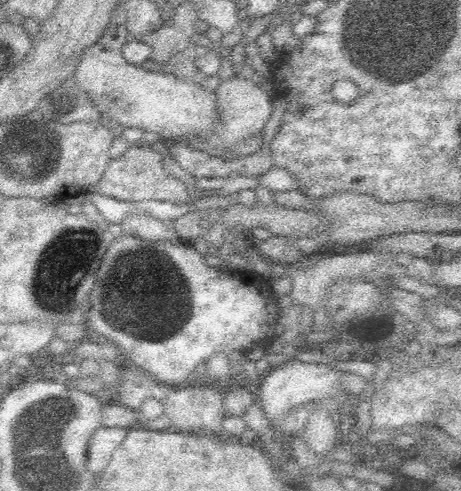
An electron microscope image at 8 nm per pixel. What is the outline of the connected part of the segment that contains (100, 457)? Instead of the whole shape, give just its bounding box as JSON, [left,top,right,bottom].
[86,428,126,474]

